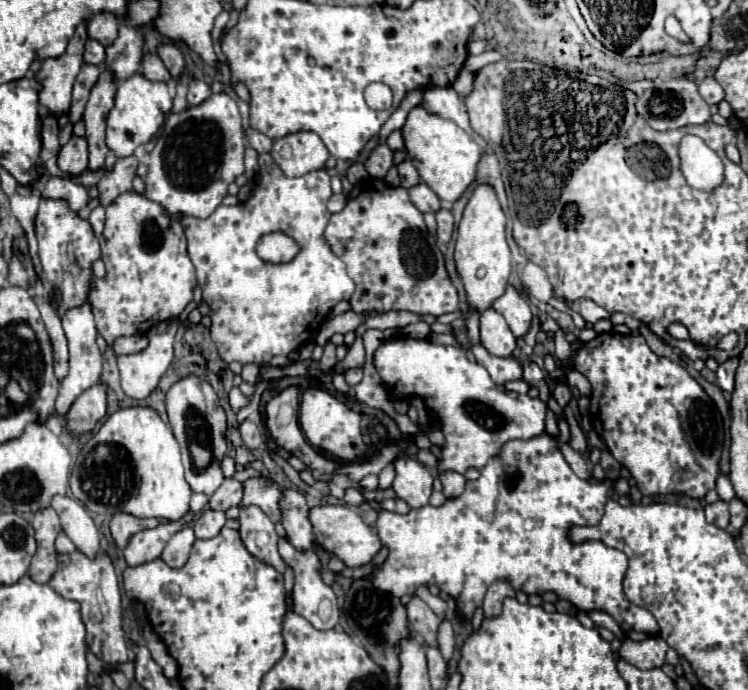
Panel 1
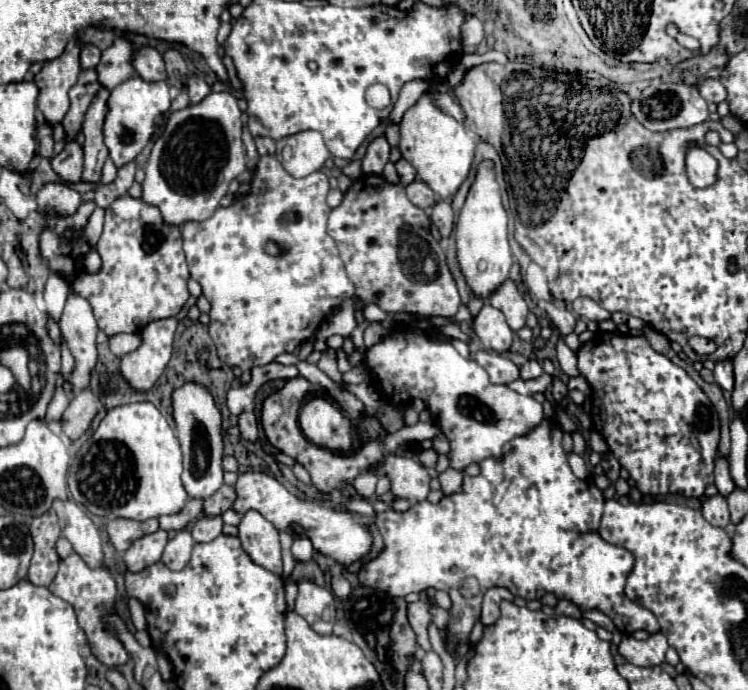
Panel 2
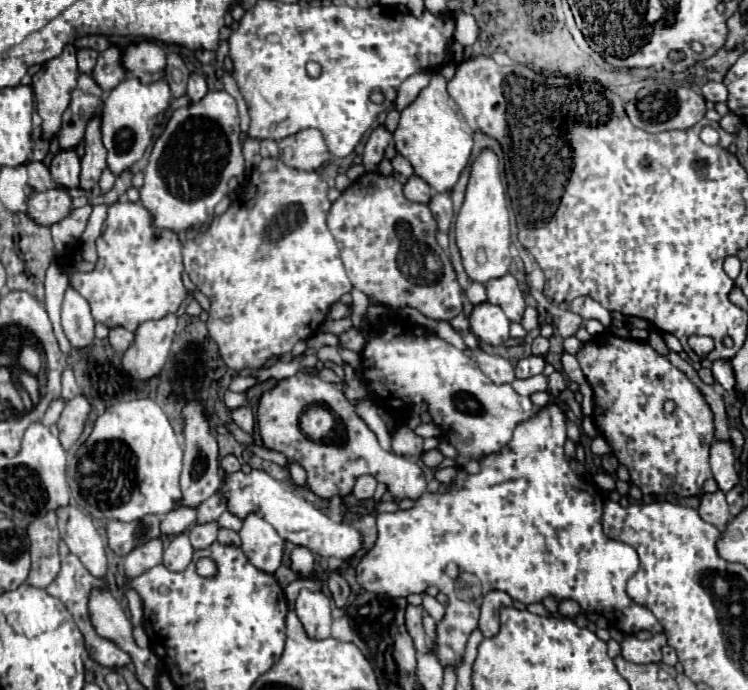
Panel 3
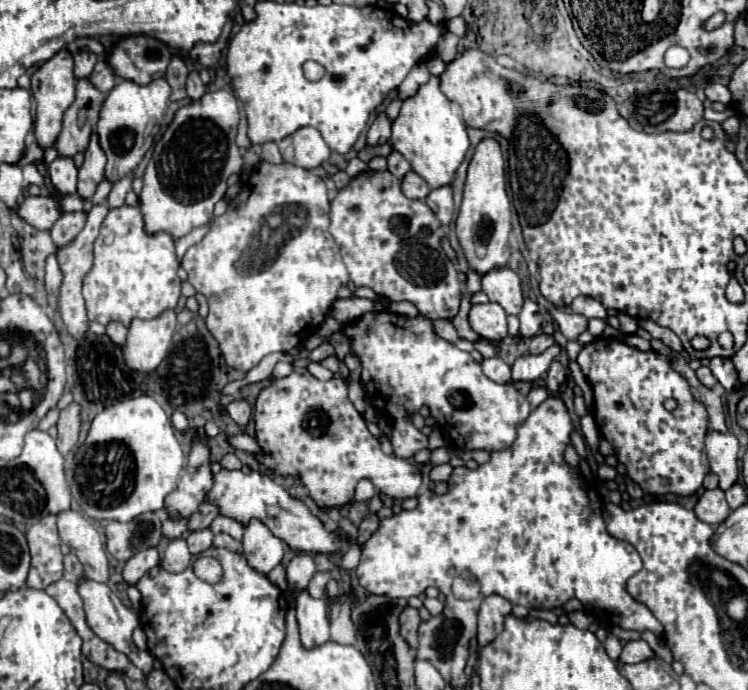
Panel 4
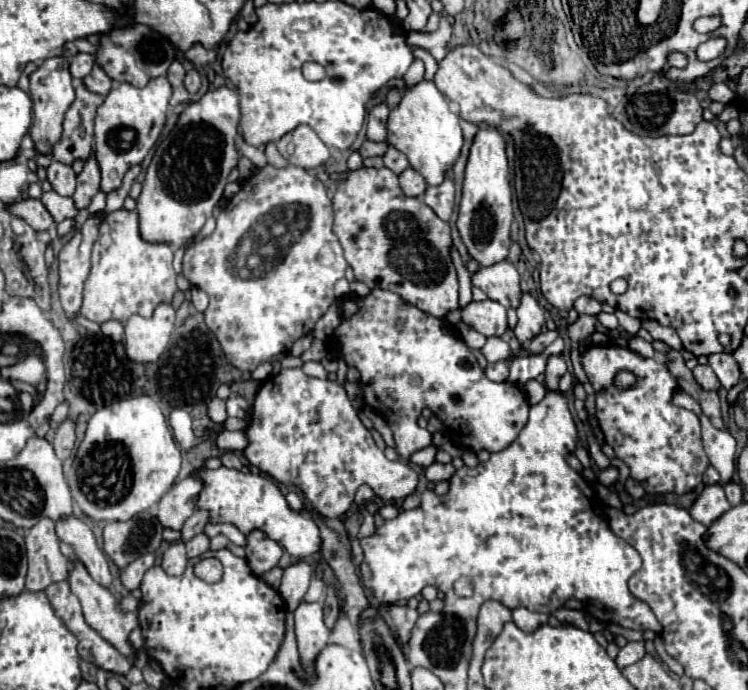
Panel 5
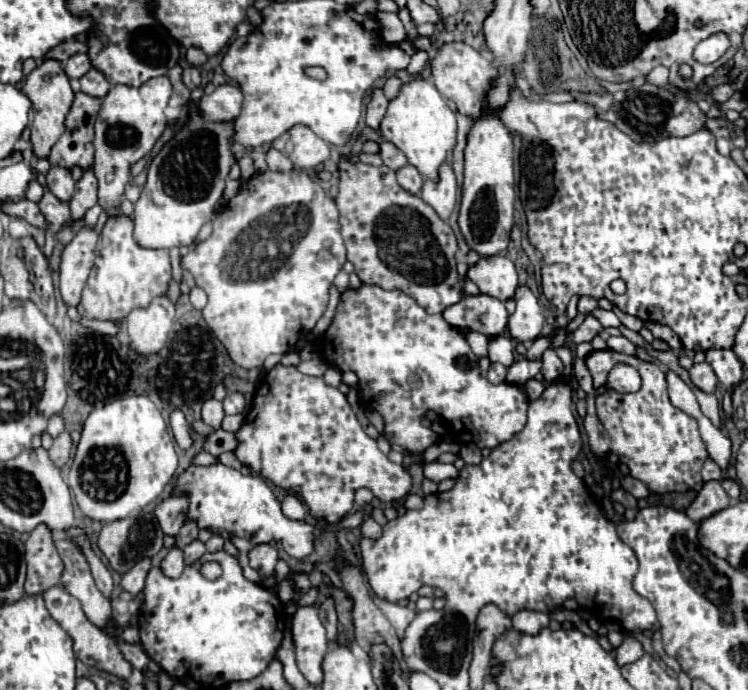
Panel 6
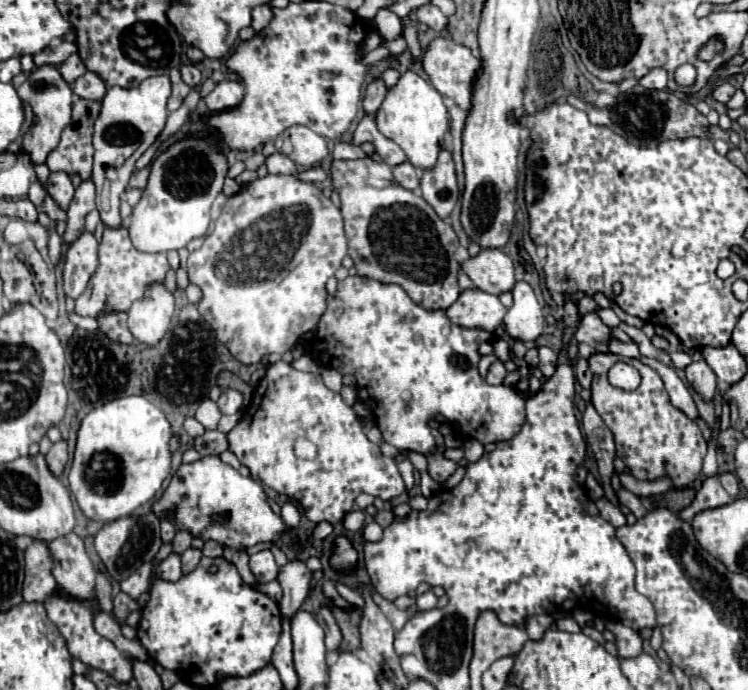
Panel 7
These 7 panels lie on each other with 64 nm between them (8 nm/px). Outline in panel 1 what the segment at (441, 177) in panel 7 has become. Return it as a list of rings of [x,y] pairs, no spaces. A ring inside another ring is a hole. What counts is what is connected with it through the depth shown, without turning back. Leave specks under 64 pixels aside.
[[[440,208],[436,212],[436,222],[438,222],[438,244],[446,244],[452,236],[452,230],[454,230],[452,212],[446,208]]]

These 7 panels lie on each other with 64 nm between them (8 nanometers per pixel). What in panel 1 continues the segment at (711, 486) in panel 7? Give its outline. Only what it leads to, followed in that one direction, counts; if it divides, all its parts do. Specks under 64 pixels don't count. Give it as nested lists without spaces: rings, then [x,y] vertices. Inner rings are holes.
[[[718,500],[714,504],[706,504],[704,506],[704,514],[706,514],[706,520],[718,528],[726,528],[728,526],[728,520],[730,520],[730,514],[728,514],[728,502],[724,500]]]

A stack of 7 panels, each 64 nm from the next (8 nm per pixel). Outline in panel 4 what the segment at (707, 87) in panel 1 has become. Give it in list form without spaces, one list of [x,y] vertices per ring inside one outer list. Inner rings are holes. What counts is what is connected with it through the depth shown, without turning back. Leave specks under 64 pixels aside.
[[[710,84],[708,88],[706,88],[706,98],[710,100],[710,102],[724,102],[724,104],[730,104],[730,98],[732,94],[730,94],[730,90],[728,90],[728,86],[724,86],[724,84]]]

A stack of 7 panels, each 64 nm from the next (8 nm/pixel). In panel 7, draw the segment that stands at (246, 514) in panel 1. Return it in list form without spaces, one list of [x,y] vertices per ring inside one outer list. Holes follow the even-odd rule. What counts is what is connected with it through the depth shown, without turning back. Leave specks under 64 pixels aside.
[[[262,550],[258,554],[250,556],[250,570],[256,578],[256,582],[272,582],[278,574],[278,566],[274,562],[274,556],[270,550]]]

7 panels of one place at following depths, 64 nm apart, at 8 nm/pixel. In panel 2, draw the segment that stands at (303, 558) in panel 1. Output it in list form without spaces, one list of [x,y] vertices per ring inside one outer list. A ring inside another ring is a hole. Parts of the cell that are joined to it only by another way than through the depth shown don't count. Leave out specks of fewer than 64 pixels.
[[[312,582],[298,584],[296,612],[308,622],[308,626],[318,634],[332,634],[332,626],[336,622],[334,596],[326,588],[318,588]]]

